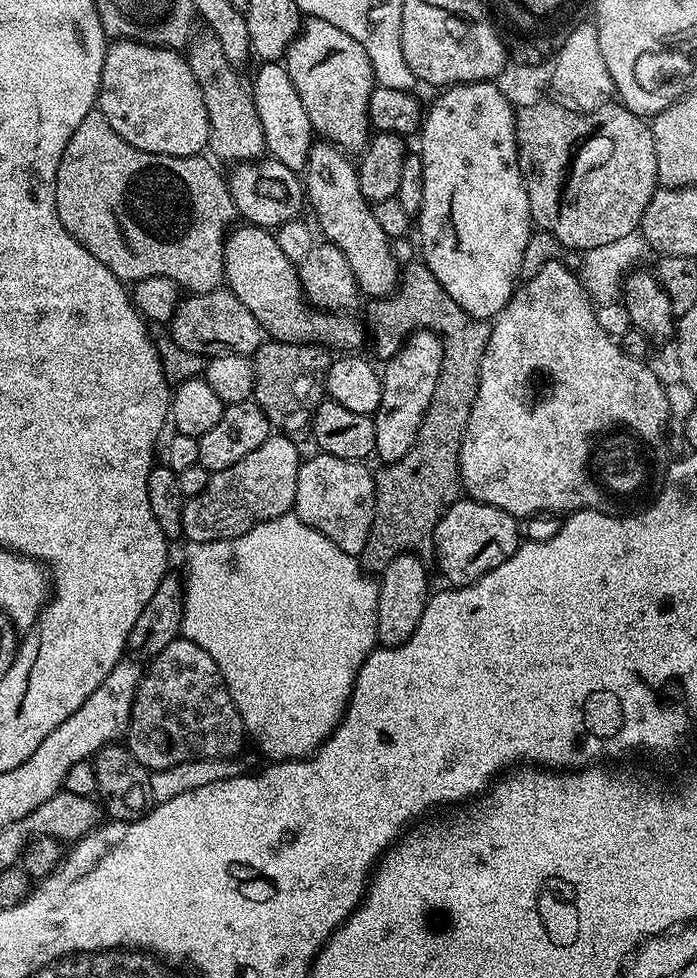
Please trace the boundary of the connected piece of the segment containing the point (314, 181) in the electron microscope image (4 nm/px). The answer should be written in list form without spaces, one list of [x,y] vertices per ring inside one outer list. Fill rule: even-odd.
[[[327,142],[313,143],[308,165],[302,173],[306,204],[316,215],[315,227],[324,231],[323,239],[346,254],[356,284],[368,298],[389,296],[398,283],[398,263],[392,253],[390,238],[378,226],[378,218],[359,189],[359,174],[353,157],[343,148]]]

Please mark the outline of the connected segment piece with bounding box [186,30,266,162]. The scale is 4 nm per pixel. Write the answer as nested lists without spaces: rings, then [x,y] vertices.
[[[207,30],[193,35],[188,42],[186,59],[194,78],[198,82],[198,90],[202,90],[202,102],[206,102],[206,118],[208,119],[208,147],[217,161],[251,162],[265,155],[262,122],[258,122],[256,107],[252,101],[251,91],[240,81],[237,65],[222,54],[222,42],[218,42],[215,32]]]

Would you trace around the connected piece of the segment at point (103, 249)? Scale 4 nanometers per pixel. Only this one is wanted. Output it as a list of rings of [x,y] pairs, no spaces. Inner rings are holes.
[[[93,110],[82,118],[78,130],[70,134],[70,142],[66,142],[66,150],[62,150],[62,162],[58,162],[58,218],[62,218],[62,226],[66,226],[68,233],[119,280],[135,282],[161,276],[170,278],[188,294],[212,292],[224,284],[226,229],[238,216],[228,181],[222,172],[220,176],[215,166],[204,154],[167,156],[138,150],[116,133],[114,126],[106,122],[100,111]]]

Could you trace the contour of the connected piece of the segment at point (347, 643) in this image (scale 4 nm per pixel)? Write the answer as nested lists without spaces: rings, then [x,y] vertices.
[[[294,514],[255,524],[250,530],[246,530],[246,534],[236,536],[233,540],[211,540],[189,549],[188,577],[185,575],[182,580],[184,613],[180,630],[183,639],[202,646],[202,650],[206,650],[210,658],[214,658],[214,666],[218,666],[230,690],[230,698],[242,718],[245,733],[250,737],[251,743],[253,740],[269,756],[269,761],[299,760],[311,756],[324,743],[325,738],[340,725],[340,720],[348,708],[348,701],[352,698],[352,687],[358,670],[362,662],[366,662],[373,648],[377,647],[379,583],[365,571],[357,557],[338,550],[338,546],[334,546],[334,542],[330,542],[326,534],[306,526],[306,522],[302,522]]]

